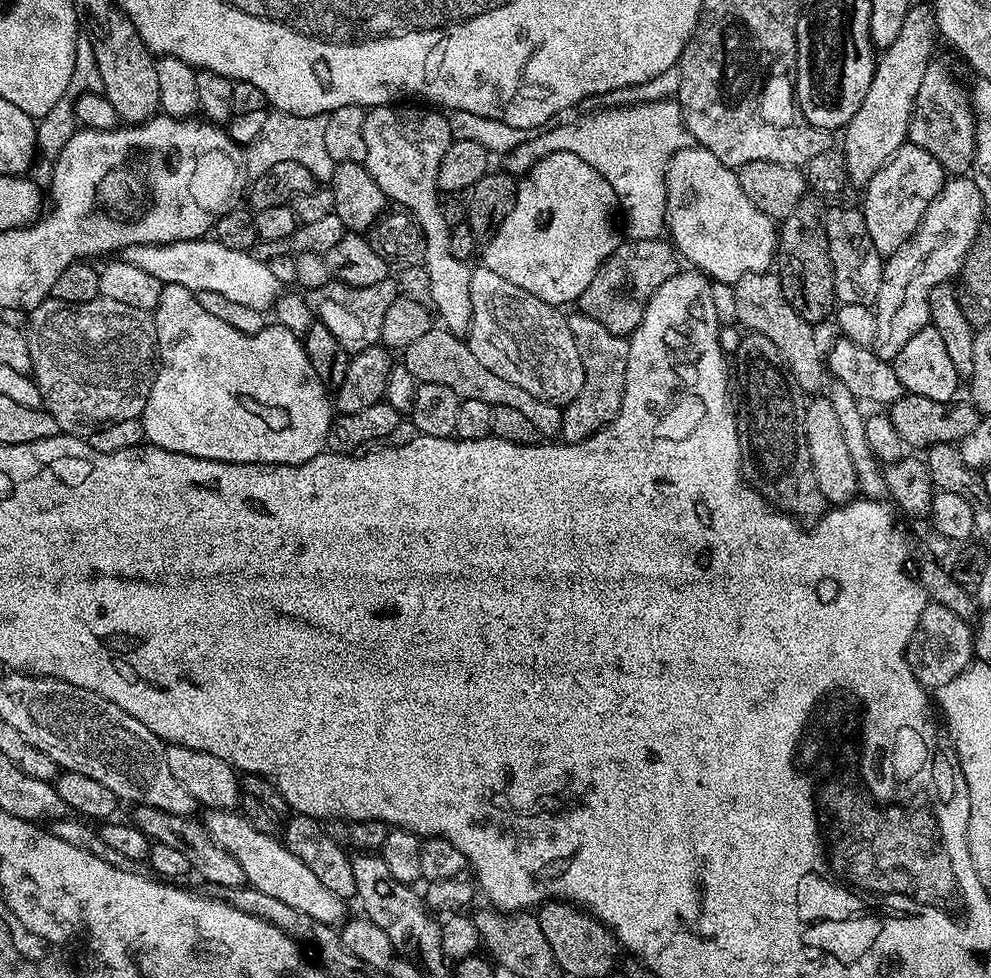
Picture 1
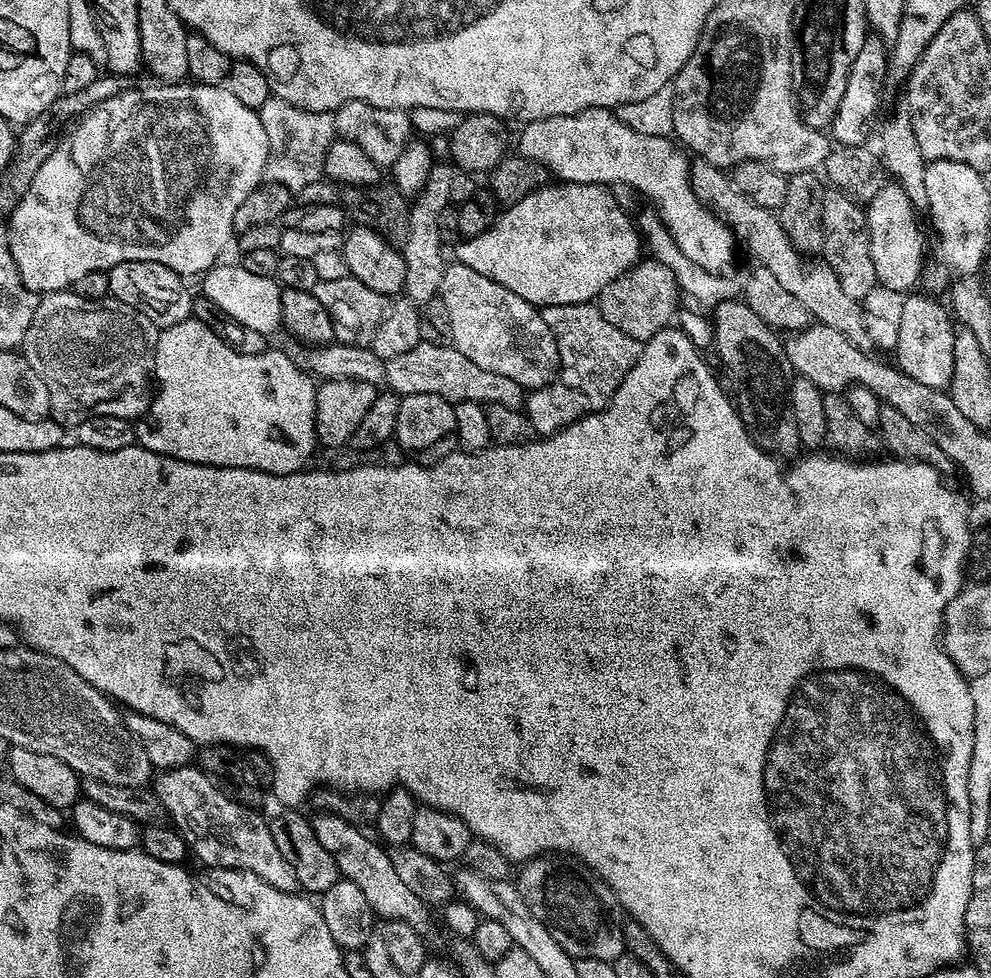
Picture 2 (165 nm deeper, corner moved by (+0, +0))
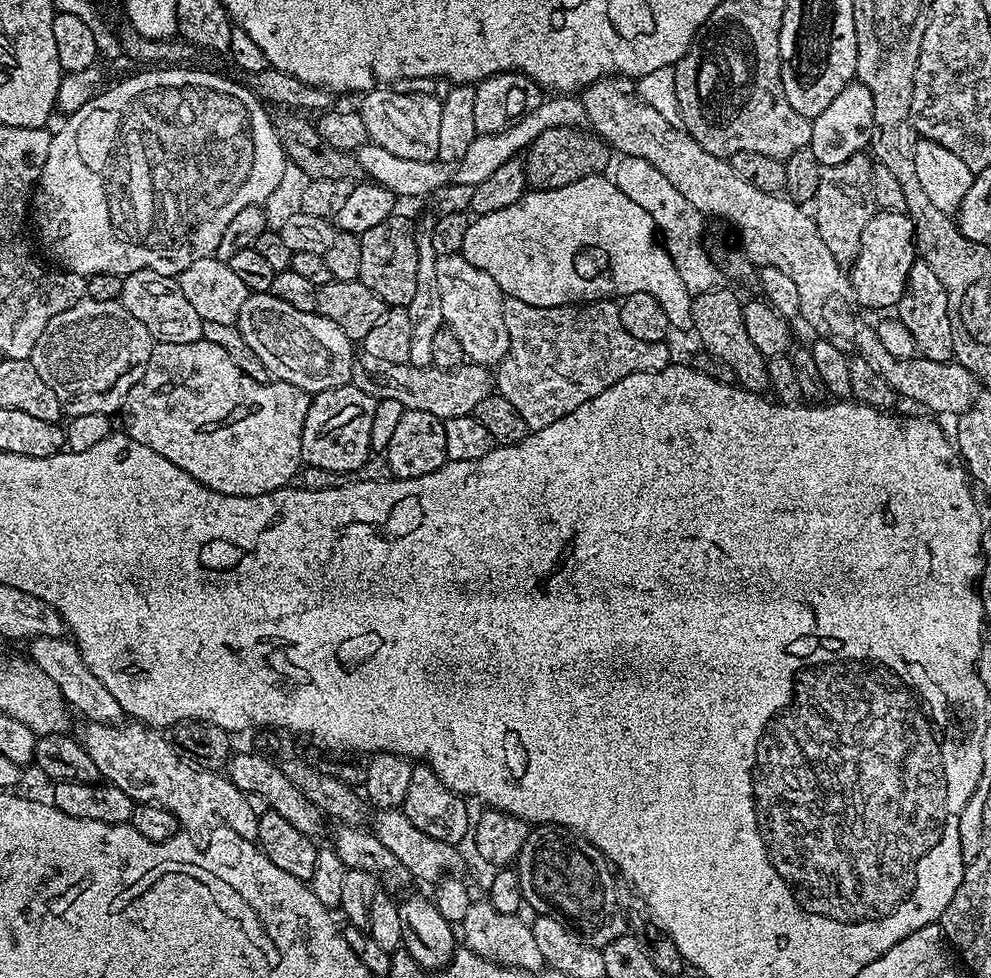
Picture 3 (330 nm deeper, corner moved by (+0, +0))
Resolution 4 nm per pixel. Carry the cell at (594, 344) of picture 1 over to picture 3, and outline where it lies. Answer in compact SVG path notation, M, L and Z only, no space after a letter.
M507 298L502 314L506 322L508 349L495 365L494 388L502 398L506 398L506 402L510 402L510 406L514 406L514 410L518 410L518 414L522 414L522 422L526 422L532 432L541 432L546 426L558 422L558 418L578 410L582 402L598 398L598 394L602 394L602 390L610 390L614 382L622 382L622 378L630 378L630 374L661 372L674 360L665 341L642 342L642 338L634 338L634 334L622 326L620 305L612 298L563 304L557 308L530 306L530 302Z

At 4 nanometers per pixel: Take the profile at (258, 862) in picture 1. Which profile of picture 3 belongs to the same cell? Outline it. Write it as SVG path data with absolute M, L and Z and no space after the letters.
M139 722L83 725L82 743L86 754L98 766L101 777L107 783L118 786L136 804L162 806L174 814L181 829L196 832L209 820L215 826L223 826L236 832L243 840L256 840L258 822L248 809L243 792L230 783L227 775L213 774L195 764L181 760L172 748L171 739L163 731L149 728Z

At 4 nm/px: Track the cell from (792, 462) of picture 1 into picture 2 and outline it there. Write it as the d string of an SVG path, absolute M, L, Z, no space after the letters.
M743 299L727 300L715 305L713 312L716 313L710 316L710 323L716 335L714 353L724 367L723 375L739 384L734 403L744 429L752 441L771 456L795 457L795 452L801 451L802 445L798 438L798 422L788 402L788 389L792 387L794 373L792 363L786 358L781 337L770 325L762 322L762 318L758 318L758 314L754 314L754 310L750 310Z

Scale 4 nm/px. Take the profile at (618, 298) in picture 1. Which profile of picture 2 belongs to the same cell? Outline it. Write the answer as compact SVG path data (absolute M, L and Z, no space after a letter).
M644 258L601 290L598 307L610 326L618 326L622 334L630 334L630 338L643 342L673 323L679 300L682 300L682 293L670 266L653 258Z

